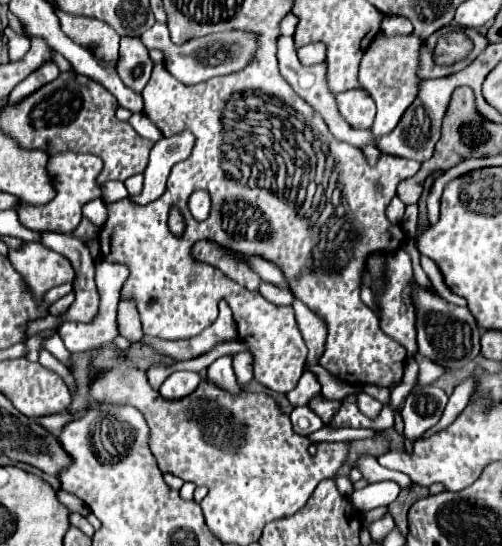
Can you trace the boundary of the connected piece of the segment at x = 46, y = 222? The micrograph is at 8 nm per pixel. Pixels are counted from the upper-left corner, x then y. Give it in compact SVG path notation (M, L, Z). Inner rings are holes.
M60 153L60 155L50 155L46 163L46 173L52 181L52 187L56 191L56 197L48 205L30 205L30 203L20 203L16 207L18 221L34 231L56 231L56 233L72 233L78 223L82 221L82 207L92 201L100 199L102 191L100 185L96 183L96 177L102 171L102 159L96 155L88 153Z

